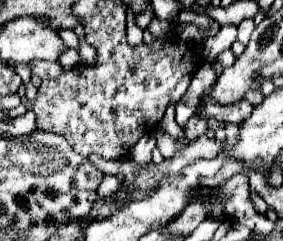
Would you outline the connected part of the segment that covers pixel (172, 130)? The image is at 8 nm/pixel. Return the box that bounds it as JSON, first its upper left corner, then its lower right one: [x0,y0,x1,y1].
[159,103,184,138]

